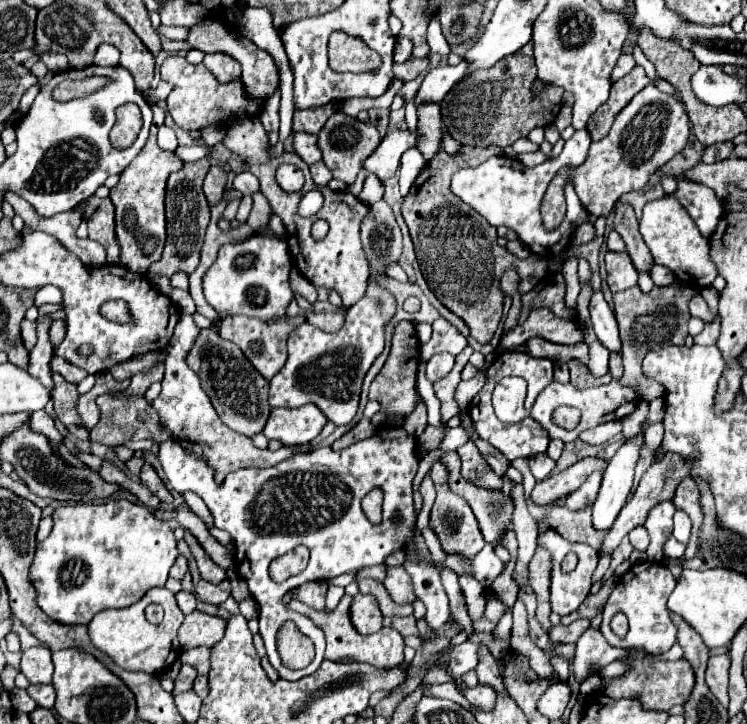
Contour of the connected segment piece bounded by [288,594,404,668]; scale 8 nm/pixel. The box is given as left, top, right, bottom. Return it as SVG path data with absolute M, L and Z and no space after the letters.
M342 596L342 600L338 602L338 606L328 612L328 610L314 610L314 608L308 608L306 604L298 602L298 600L292 600L288 604L288 608L292 610L298 610L300 614L308 616L318 628L322 628L324 636L326 636L326 652L324 652L324 658L328 660L338 660L340 656L350 656L350 658L356 658L356 660L362 660L366 664L374 664L376 668L380 668L382 664L400 664L404 662L404 640L402 636L394 630L394 628L382 628L378 634L370 634L370 636L360 636L356 632L356 628L352 626L350 622L350 604L352 604L352 596Z

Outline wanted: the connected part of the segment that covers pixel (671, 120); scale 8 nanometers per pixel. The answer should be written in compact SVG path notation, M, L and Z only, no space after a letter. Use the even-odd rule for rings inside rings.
M648 84L640 90L616 116L610 134L600 142L592 142L590 154L586 162L578 168L562 168L554 178L542 200L542 220L546 228L556 228L564 218L564 196L562 184L572 178L576 186L576 194L580 196L582 206L594 216L608 216L614 210L614 204L620 196L642 190L650 176L664 166L670 158L674 158L688 142L690 136L690 120L686 116L684 104L674 100L672 96L660 92L654 84Z

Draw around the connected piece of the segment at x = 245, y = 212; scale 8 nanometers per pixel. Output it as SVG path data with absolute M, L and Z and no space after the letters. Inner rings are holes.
M250 195L243 196L236 214L236 220L238 222L246 222L246 218L248 218L250 210L252 208L253 200Z

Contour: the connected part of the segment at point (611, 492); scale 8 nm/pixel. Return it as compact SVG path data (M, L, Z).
M644 434L628 440L616 456L610 460L602 486L598 492L598 498L592 508L592 524L596 530L606 530L614 524L618 512L628 500L628 494L632 490L632 478L634 478L634 466L638 462L638 450L642 444Z

